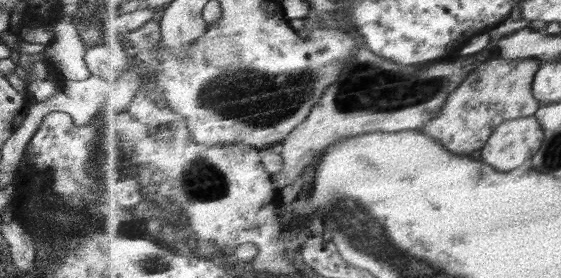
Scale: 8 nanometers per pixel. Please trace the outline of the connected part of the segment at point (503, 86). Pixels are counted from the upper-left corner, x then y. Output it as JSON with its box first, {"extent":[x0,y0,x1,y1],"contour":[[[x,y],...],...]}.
{"extent":[419,56,544,154],"contour":[[[501,56],[500,58],[493,59],[488,63],[483,63],[483,64],[488,64],[488,68],[480,68],[480,72],[474,72],[474,74],[472,74],[472,76],[470,76],[470,78],[468,78],[468,80],[466,80],[466,82],[464,82],[464,84],[462,84],[462,86],[460,86],[460,88],[458,88],[458,90],[456,90],[456,92],[454,92],[454,94],[452,94],[452,96],[450,96],[450,98],[448,98],[448,104],[446,104],[446,106],[442,107],[442,111],[440,111],[440,113],[438,113],[438,117],[432,119],[432,121],[428,122],[428,124],[424,125],[424,127],[420,127],[419,131],[424,132],[424,134],[430,134],[430,136],[432,136],[432,138],[438,138],[438,140],[440,140],[440,142],[442,142],[442,144],[444,144],[444,148],[448,148],[448,150],[452,150],[452,152],[456,152],[456,154],[470,154],[470,152],[476,152],[476,150],[483,150],[484,146],[486,146],[486,144],[488,144],[489,140],[491,139],[491,136],[494,134],[494,131],[496,131],[496,129],[501,124],[504,124],[504,123],[508,122],[509,120],[519,119],[522,117],[534,116],[543,107],[544,103],[541,100],[538,100],[538,98],[536,98],[536,96],[535,96],[535,80],[539,74],[539,70],[543,67],[543,63],[544,62],[542,60],[540,60],[534,56],[524,57],[524,58],[516,58],[516,60],[506,59],[506,57]]]}

